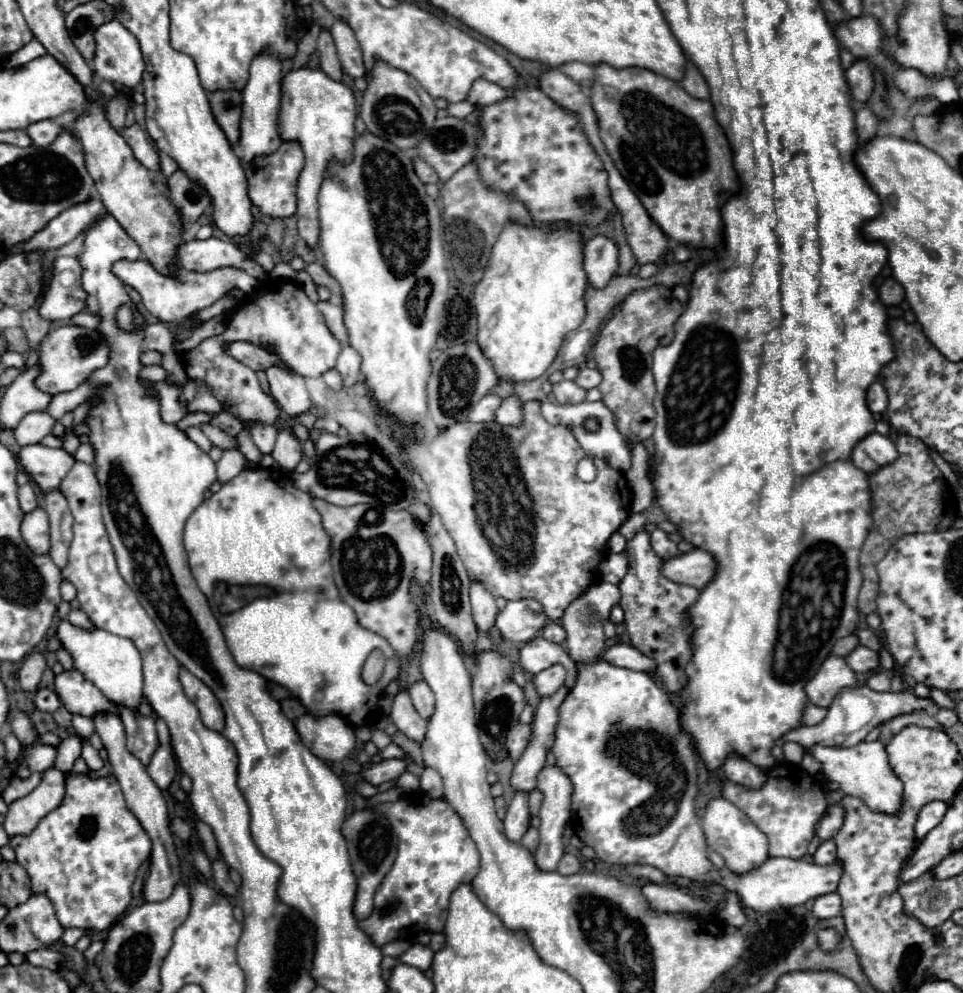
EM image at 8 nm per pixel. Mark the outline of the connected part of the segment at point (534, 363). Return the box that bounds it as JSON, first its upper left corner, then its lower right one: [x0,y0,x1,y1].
[473,224,587,382]

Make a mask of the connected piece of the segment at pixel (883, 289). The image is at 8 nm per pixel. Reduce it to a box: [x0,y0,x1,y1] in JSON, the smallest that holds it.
[879,278,905,307]

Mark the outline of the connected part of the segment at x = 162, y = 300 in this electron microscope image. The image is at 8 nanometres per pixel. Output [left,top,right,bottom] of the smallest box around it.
[113,258,257,322]

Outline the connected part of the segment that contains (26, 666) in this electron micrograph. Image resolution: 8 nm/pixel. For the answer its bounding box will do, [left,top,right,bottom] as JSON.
[19,652,47,692]

